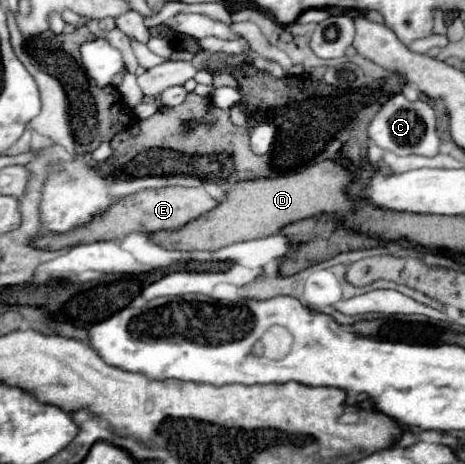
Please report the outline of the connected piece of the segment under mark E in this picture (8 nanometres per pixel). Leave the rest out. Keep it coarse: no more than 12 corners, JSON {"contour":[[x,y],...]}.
{"contour":[[203,187],[125,197],[85,227],[45,235],[39,249],[177,231],[215,207]]}

